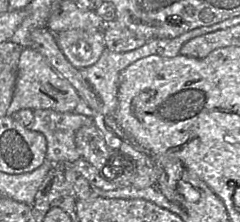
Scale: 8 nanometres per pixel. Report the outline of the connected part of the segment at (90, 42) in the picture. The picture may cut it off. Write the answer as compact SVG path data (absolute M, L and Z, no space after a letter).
M104 25L101 30L65 30L56 34L56 42L66 59L76 68L95 64L105 51Z

